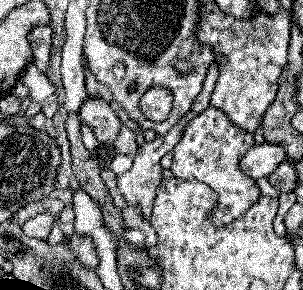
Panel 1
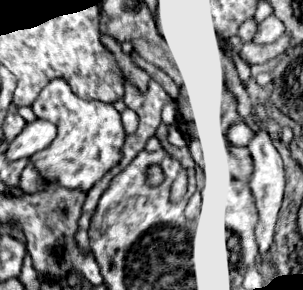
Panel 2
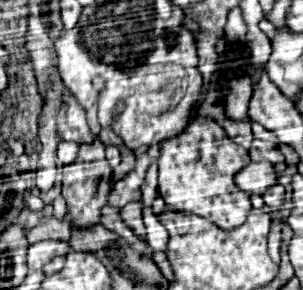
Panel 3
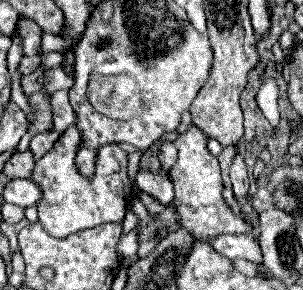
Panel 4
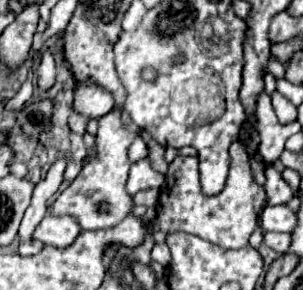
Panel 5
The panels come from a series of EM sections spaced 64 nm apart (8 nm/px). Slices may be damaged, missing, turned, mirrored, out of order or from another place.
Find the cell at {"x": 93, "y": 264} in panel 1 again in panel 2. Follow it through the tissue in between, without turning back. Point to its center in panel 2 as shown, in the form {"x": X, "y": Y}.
{"x": 228, "y": 4}

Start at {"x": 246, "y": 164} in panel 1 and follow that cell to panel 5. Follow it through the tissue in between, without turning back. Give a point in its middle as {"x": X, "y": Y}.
{"x": 274, "y": 218}

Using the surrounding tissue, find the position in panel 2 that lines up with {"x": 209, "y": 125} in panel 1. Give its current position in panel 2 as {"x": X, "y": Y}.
{"x": 91, "y": 164}

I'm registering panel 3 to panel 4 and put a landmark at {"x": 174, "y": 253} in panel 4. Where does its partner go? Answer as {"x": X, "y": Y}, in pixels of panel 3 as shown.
{"x": 118, "y": 251}

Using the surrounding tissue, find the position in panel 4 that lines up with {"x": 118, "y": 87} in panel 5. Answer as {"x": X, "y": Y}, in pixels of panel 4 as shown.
{"x": 194, "y": 94}

